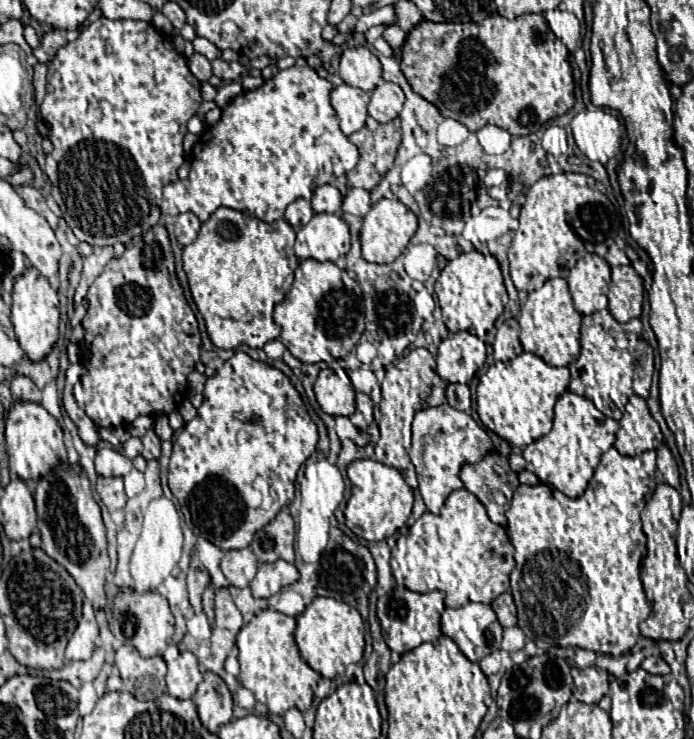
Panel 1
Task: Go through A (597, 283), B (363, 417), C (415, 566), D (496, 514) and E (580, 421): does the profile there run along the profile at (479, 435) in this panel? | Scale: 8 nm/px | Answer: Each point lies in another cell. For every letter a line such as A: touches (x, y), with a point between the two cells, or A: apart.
A: apart
B: apart
C: touches (445, 502)
D: touches (471, 463)
E: apart

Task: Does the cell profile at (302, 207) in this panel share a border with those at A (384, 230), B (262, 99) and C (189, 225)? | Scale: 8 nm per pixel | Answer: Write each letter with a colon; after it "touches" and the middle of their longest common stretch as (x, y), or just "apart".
A: apart
B: touches (293, 201)
C: apart

